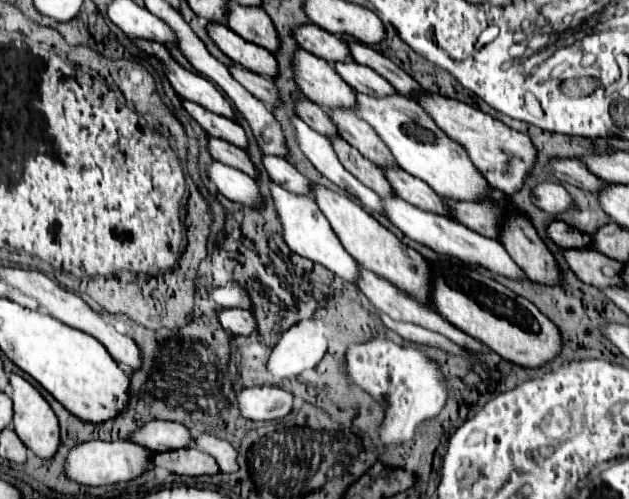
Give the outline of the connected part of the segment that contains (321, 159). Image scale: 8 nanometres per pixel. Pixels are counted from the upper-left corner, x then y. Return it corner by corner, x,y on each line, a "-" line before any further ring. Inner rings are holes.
296,115
290,117
290,129
298,141
300,151
306,155
306,159
310,159
310,163
324,175
328,177
334,185
338,185
342,191
350,193
352,197
356,197
364,207
374,209
378,213
382,213
382,205
378,195
368,189
366,185
362,185
352,173
348,173
342,163
338,161
336,153
332,151
332,145
328,141
328,137
316,133
314,129
310,129
302,119
298,119

